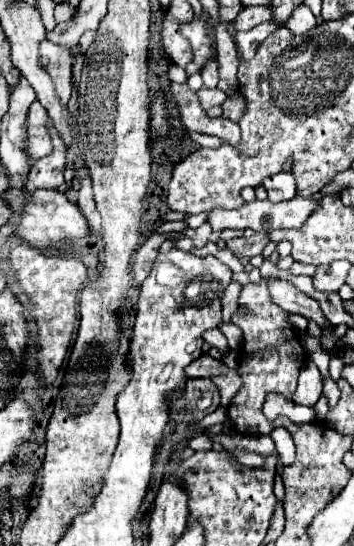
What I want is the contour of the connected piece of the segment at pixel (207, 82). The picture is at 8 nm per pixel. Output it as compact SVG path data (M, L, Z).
M209 63L207 67L203 67L201 77L203 77L203 85L213 89L217 85L217 63Z

